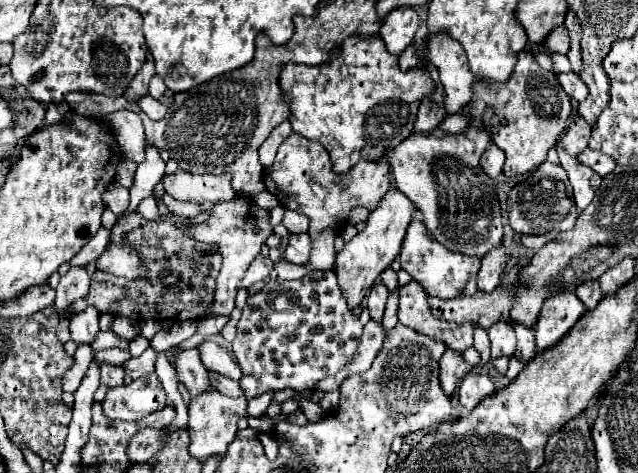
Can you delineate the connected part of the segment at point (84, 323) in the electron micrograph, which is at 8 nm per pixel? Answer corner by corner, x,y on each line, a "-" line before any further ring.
88,306
86,310
72,316
72,320
70,320
70,338
76,342
76,334
92,334
92,322
98,322
98,316
100,316
100,312
92,306

